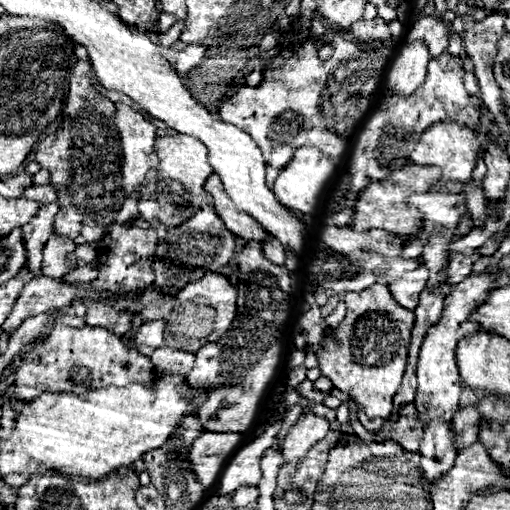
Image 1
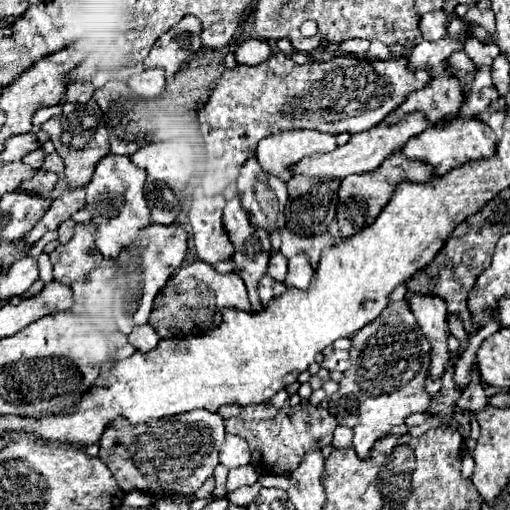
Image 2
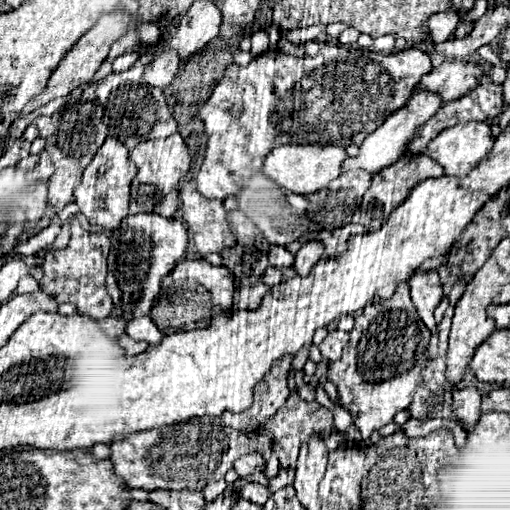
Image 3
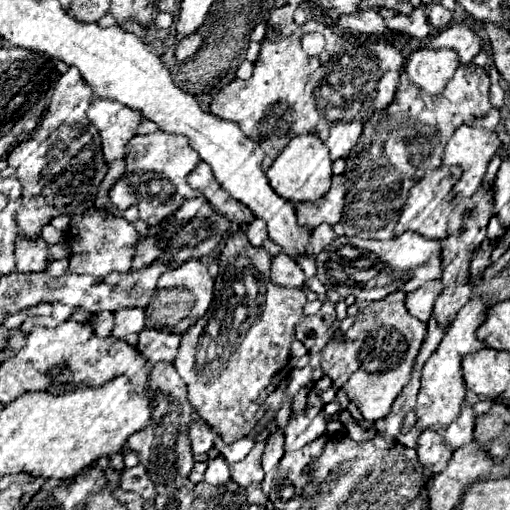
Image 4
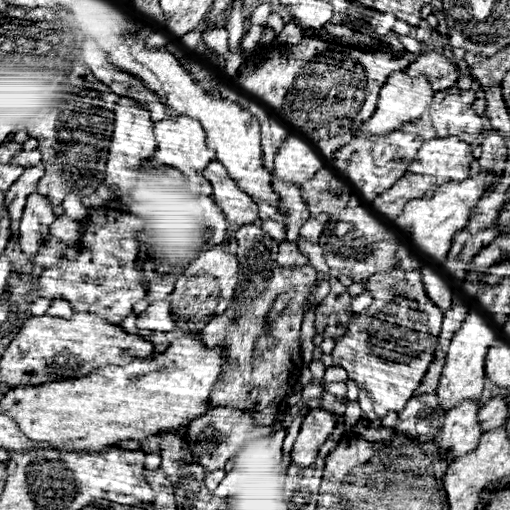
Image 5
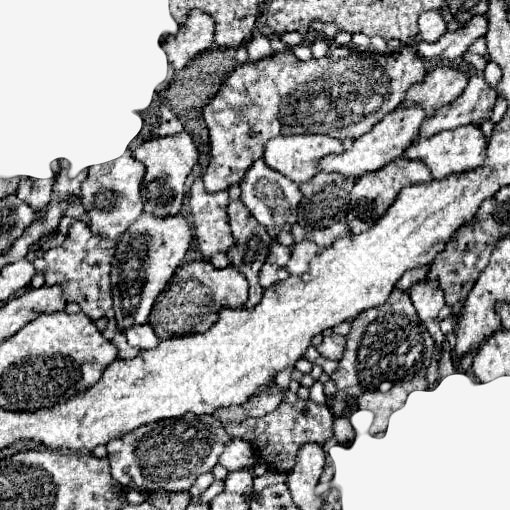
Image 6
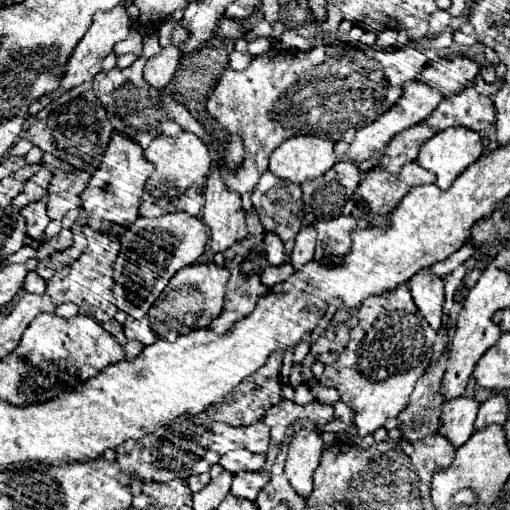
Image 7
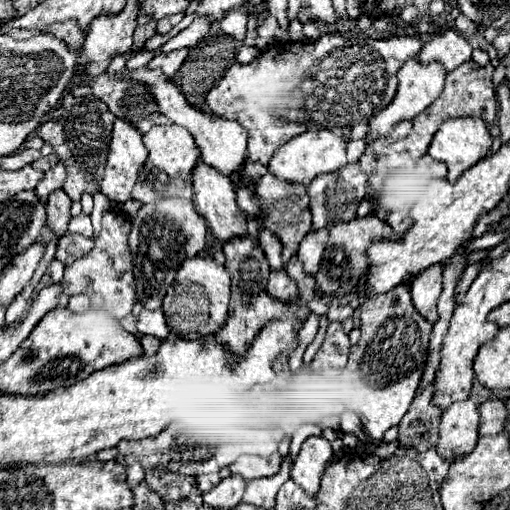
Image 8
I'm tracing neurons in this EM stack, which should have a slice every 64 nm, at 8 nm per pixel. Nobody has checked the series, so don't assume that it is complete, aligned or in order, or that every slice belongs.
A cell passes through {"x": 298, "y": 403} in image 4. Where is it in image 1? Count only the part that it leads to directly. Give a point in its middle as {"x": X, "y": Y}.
{"x": 296, "y": 411}

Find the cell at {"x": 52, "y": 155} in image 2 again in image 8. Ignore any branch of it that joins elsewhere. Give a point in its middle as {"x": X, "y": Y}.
{"x": 54, "y": 180}

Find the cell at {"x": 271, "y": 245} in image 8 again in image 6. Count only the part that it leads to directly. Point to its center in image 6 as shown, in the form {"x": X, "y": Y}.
{"x": 279, "y": 256}

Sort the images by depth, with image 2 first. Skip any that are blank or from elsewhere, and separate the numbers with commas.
2, 6, 3, 7, 8, 5, 1, 4

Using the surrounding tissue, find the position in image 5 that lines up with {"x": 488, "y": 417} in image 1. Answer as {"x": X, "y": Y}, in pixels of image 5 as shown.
{"x": 508, "y": 409}

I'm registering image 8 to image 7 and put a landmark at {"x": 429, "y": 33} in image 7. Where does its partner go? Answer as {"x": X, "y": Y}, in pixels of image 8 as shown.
{"x": 423, "y": 21}

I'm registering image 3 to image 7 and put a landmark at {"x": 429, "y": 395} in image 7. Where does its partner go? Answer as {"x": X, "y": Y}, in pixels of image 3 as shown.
{"x": 429, "y": 390}

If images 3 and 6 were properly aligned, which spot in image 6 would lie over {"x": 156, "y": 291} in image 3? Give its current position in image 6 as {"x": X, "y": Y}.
{"x": 157, "y": 293}

